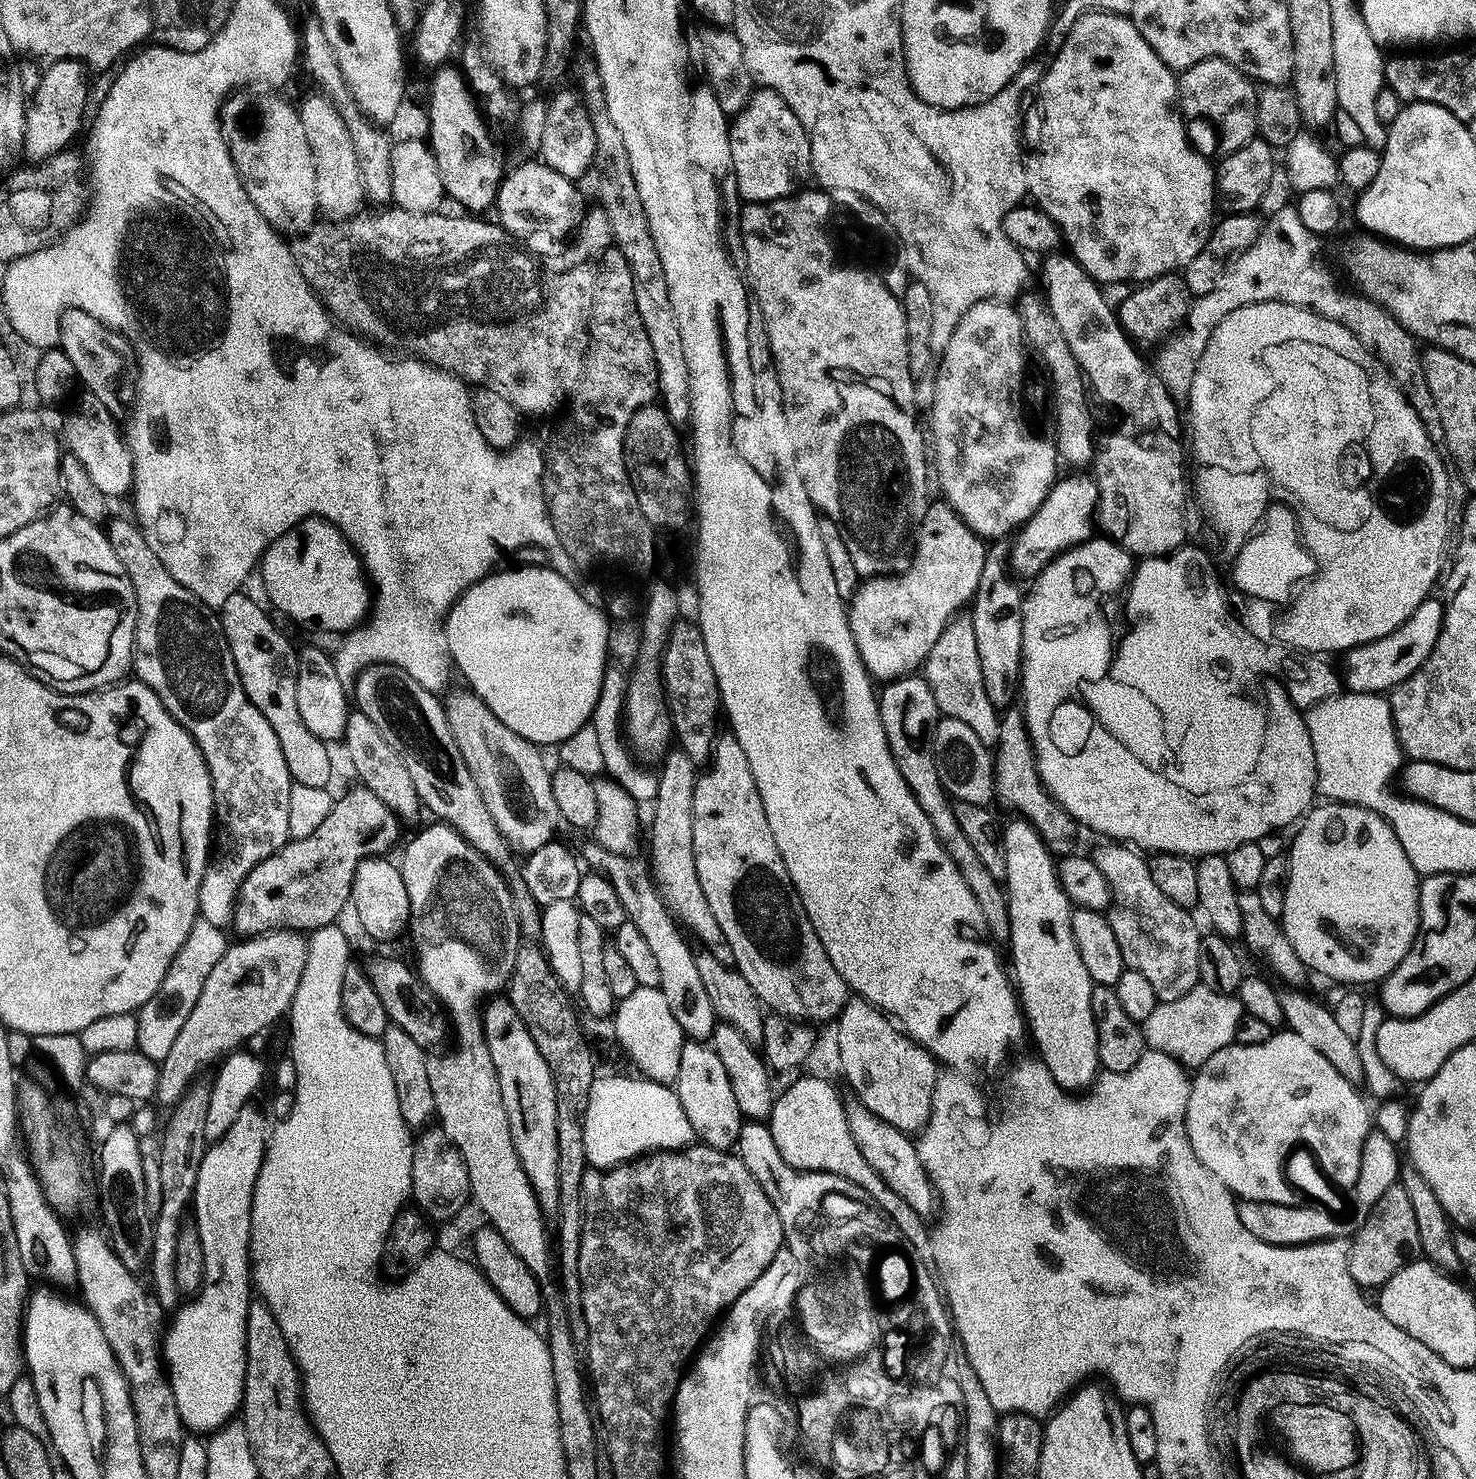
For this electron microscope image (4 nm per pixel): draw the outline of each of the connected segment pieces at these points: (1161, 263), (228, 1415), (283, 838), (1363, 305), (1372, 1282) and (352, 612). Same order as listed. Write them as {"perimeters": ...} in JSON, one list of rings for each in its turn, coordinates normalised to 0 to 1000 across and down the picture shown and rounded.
{"perimeters":[[[[742,7],[734,10],[722,26],[720,32],[715,36],[715,41],[709,44],[707,54],[703,60],[705,73],[707,75],[707,85],[705,87],[705,106],[702,108],[701,122],[701,137],[718,154],[720,162],[724,165],[726,175],[736,183],[739,189],[746,193],[751,192],[767,192],[774,193],[786,187],[793,187],[800,183],[807,182],[809,174],[817,169],[825,151],[825,130],[824,128],[825,114],[814,103],[810,103],[805,95],[804,79],[799,72],[799,55],[797,49],[779,34],[779,28],[771,23],[771,18],[764,10],[751,10]]],[[[166,748],[161,753],[161,756],[154,761],[151,768],[146,771],[140,777],[139,784],[137,786],[136,791],[134,793],[133,807],[131,811],[131,819],[133,818],[133,825],[131,830],[134,832],[134,834],[137,837],[137,848],[140,848],[140,864],[138,869],[136,870],[136,876],[128,878],[117,889],[117,896],[114,898],[114,904],[112,903],[110,906],[110,919],[112,923],[113,930],[115,931],[118,945],[120,947],[121,955],[123,956],[123,961],[125,966],[130,970],[138,970],[136,968],[141,968],[140,970],[146,970],[152,966],[154,963],[158,962],[161,959],[161,955],[163,954],[165,949],[165,938],[167,937],[167,894],[169,888],[169,883],[172,881],[172,866],[171,864],[171,813],[172,813],[172,807],[173,807],[173,800],[176,796],[176,792],[179,788],[179,782],[182,779],[183,773],[183,760],[175,750],[171,748]]],[[[89,351],[77,352],[72,357],[73,366],[77,369],[77,375],[80,375],[80,380],[83,380],[88,388],[93,407],[92,441],[89,444],[91,459],[102,464],[102,467],[107,469],[110,477],[112,477],[114,482],[130,497],[142,521],[146,540],[145,578],[141,585],[141,590],[136,597],[136,619],[143,625],[154,629],[160,621],[160,609],[167,594],[175,584],[180,583],[180,580],[191,575],[196,569],[196,537],[199,532],[196,518],[194,518],[194,510],[191,510],[188,496],[186,496],[183,488],[178,485],[175,477],[169,475],[164,464],[159,442],[149,424],[148,416],[133,403],[129,402],[129,399],[121,395],[112,383],[110,383],[110,377],[102,372],[102,366],[99,366],[94,354]]],[[[865,112],[854,141],[857,147],[864,147],[860,151],[858,149],[856,152],[852,164],[850,164],[845,172],[838,176],[832,191],[823,195],[822,200],[824,201],[816,209],[813,209],[813,207],[808,208],[804,221],[785,236],[787,238],[785,251],[791,264],[799,272],[807,268],[809,253],[814,245],[814,239],[824,224],[824,220],[830,216],[833,211],[850,206],[876,206],[880,208],[887,208],[900,216],[912,220],[912,223],[915,223],[926,235],[930,236],[942,252],[943,256],[951,263],[951,267],[954,268],[959,279],[962,279],[970,297],[978,298],[977,283],[966,258],[963,238],[963,236],[959,236],[959,228],[955,227],[936,206],[928,203],[921,197],[913,197],[905,190],[904,185],[900,182],[900,178],[894,171],[895,163],[883,151],[878,139],[872,141],[877,131],[872,112]]],[[[951,802],[939,805],[939,808],[934,812],[934,815],[919,830],[918,836],[915,838],[917,847],[920,848],[930,857],[917,856],[915,864],[923,872],[932,871],[936,872],[944,864],[946,860],[950,859],[953,855],[961,853],[963,849],[963,836],[961,835],[961,826],[958,821],[958,815],[955,813],[955,807],[953,807]]],[[[212,350],[196,358],[179,374],[178,387],[178,384],[179,398],[185,410],[203,422],[235,429],[247,421],[253,410],[253,400],[243,375],[223,352]]]]}

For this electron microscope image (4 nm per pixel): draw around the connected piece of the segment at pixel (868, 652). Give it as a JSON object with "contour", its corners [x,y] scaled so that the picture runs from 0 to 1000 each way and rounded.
{"contour":[[[641,339],[632,340],[629,343],[623,361],[621,364],[619,375],[615,386],[606,389],[588,391],[580,399],[574,414],[575,423],[577,425],[577,435],[585,454],[593,460],[604,461],[623,455],[627,451],[629,443],[641,426],[642,421],[648,419],[650,414],[661,405],[663,394],[665,391],[667,366],[656,358],[654,353]]]}

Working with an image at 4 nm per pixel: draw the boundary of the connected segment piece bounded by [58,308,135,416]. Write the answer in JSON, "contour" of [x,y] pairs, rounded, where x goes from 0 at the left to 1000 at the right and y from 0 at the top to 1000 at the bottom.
{"contour":[[[46,208],[40,219],[41,235],[49,243],[54,258],[62,267],[68,270],[76,281],[82,281],[83,272],[79,265],[85,245],[91,243],[91,235],[83,227],[57,210]]]}

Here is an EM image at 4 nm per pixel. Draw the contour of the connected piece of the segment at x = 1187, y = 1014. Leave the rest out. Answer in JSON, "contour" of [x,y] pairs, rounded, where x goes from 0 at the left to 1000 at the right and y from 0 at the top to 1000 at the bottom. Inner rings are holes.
{"contour":[[[811,667],[804,672],[804,675],[798,675],[798,677],[785,679],[782,686],[774,692],[775,705],[780,711],[795,715],[803,723],[812,723],[817,721],[822,713],[837,705],[839,691],[841,691],[843,686],[837,673],[825,672],[819,668]]]}

